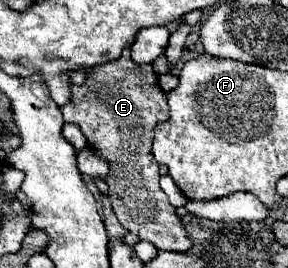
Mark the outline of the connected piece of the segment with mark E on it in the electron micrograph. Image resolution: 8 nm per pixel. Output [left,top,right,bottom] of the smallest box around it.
[61,49,193,251]

